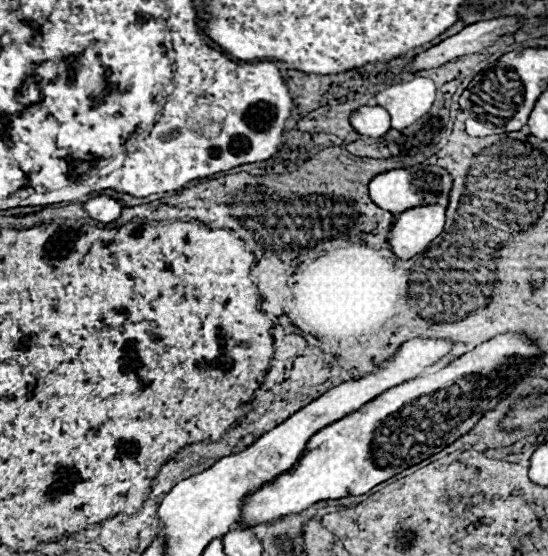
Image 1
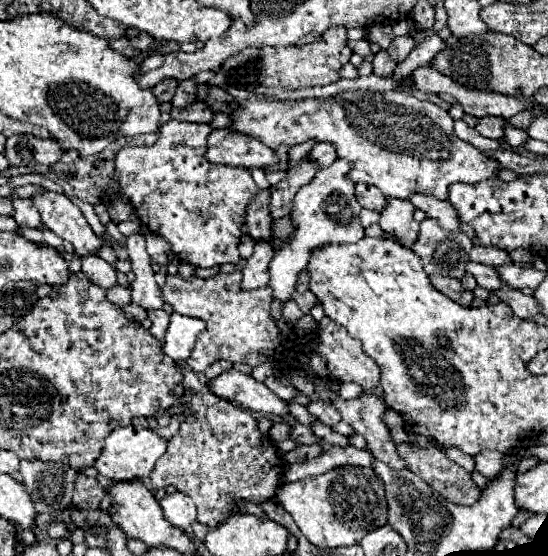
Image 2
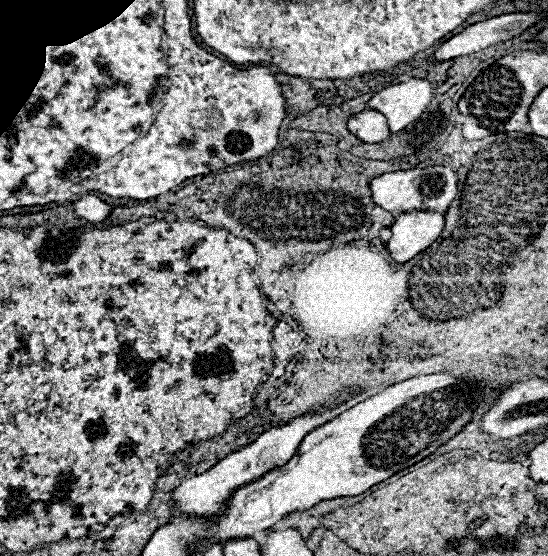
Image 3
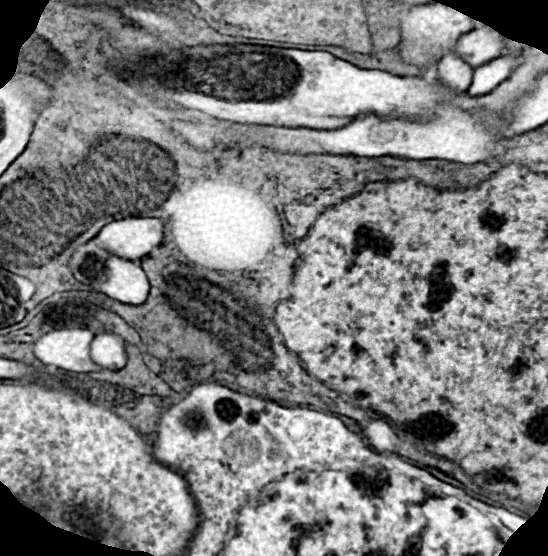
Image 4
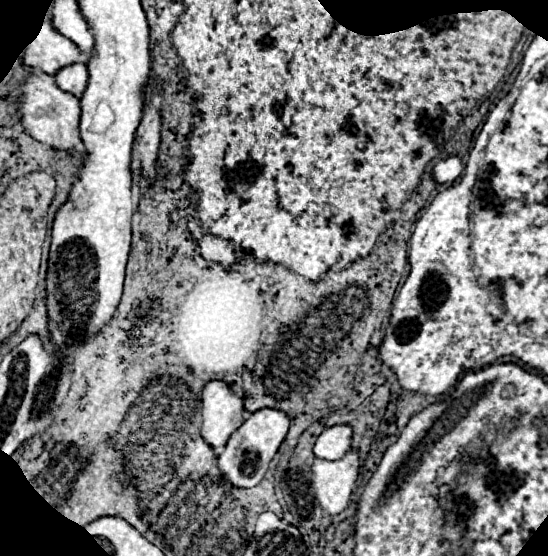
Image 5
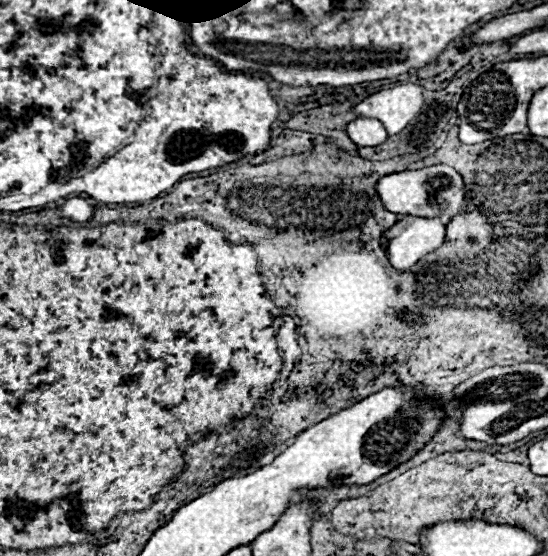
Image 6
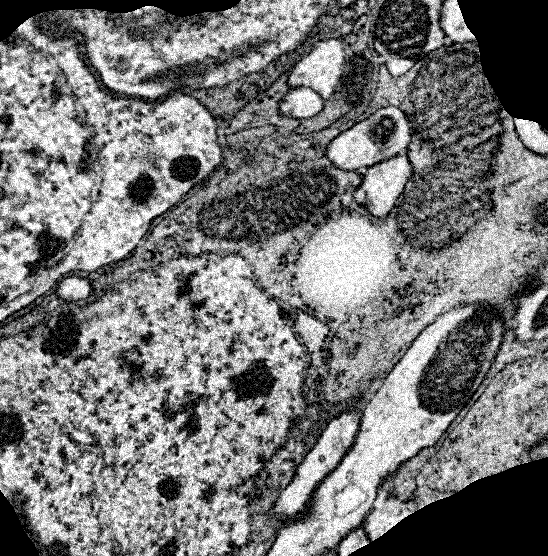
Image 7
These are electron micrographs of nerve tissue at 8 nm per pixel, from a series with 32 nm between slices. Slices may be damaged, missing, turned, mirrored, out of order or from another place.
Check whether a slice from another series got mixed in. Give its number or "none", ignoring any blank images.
2

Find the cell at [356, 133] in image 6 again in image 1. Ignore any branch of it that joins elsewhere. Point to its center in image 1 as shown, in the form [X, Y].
[373, 123]

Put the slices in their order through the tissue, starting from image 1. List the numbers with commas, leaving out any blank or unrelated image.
1, 4, 3, 7, 5, 6

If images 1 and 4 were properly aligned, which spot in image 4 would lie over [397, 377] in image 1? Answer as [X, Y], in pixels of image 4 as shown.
[229, 127]

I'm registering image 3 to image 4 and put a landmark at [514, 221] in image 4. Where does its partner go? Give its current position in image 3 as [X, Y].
[109, 461]

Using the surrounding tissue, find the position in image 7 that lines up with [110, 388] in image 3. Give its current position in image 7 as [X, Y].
[167, 444]

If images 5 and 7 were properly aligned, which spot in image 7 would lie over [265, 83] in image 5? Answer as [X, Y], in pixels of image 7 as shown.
[189, 453]

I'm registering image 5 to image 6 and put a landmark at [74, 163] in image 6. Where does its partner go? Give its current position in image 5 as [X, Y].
[488, 191]

